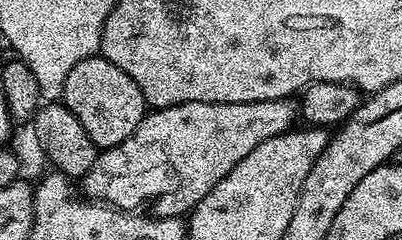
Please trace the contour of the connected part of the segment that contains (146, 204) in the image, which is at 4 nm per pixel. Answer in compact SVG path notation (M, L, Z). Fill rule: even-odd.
M292 98L272 99L271 101L247 101L246 103L208 103L207 101L191 101L183 105L158 107L150 110L131 133L119 145L104 148L98 154L95 165L80 180L79 187L88 198L94 201L104 201L120 211L135 211L138 213L148 209L152 214L172 215L174 217L188 216L194 207L255 149L255 145L263 145L276 135L298 122L299 107Z

